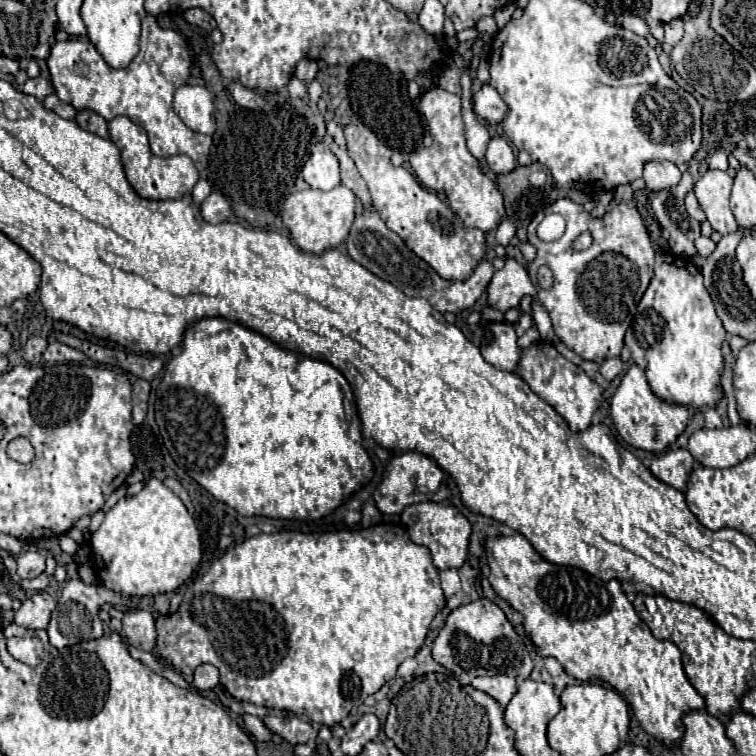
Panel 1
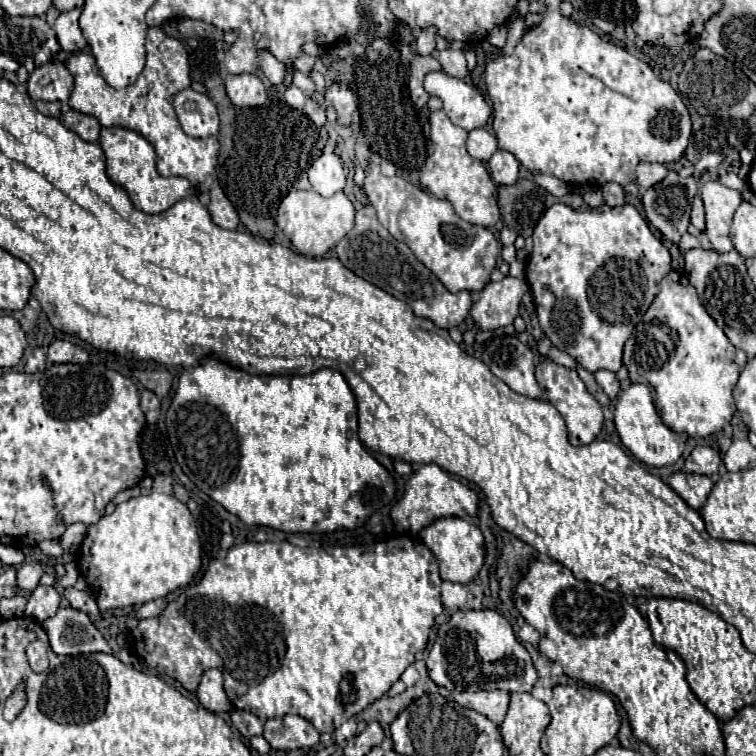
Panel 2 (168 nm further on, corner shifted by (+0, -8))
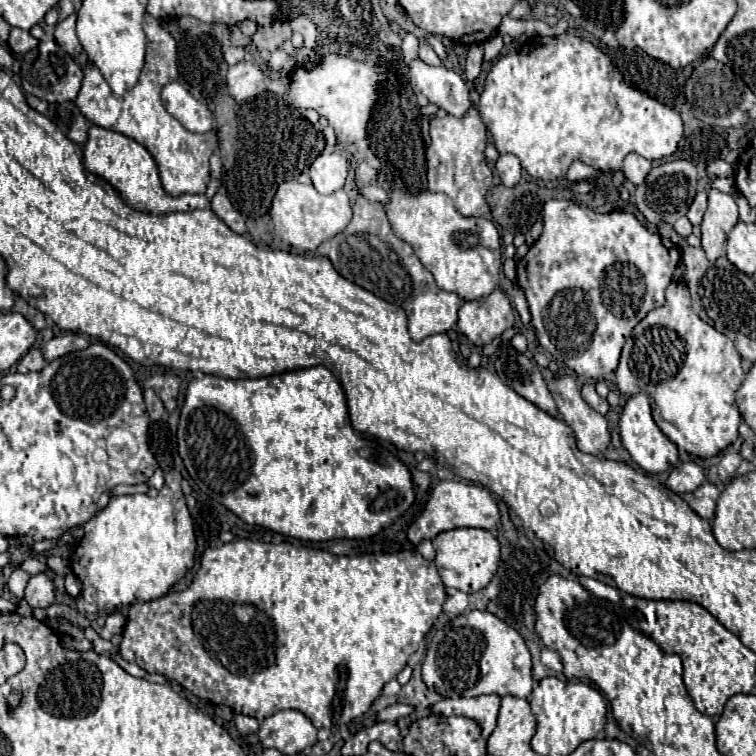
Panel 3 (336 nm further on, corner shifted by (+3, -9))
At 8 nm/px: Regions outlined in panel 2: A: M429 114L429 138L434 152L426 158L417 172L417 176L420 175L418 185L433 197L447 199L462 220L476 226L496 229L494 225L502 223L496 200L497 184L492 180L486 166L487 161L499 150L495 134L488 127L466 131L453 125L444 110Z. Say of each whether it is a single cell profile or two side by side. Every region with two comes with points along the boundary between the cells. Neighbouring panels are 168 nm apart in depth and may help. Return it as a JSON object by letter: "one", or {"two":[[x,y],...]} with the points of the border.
{"A":{"two":[[469,131],[466,138],[467,152],[485,163]]}}

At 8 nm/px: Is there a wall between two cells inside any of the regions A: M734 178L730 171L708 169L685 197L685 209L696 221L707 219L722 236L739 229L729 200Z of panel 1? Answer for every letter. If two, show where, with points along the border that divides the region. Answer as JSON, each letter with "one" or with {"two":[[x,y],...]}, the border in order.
{"A":{"two":[[692,190],[698,204],[706,218]]}}

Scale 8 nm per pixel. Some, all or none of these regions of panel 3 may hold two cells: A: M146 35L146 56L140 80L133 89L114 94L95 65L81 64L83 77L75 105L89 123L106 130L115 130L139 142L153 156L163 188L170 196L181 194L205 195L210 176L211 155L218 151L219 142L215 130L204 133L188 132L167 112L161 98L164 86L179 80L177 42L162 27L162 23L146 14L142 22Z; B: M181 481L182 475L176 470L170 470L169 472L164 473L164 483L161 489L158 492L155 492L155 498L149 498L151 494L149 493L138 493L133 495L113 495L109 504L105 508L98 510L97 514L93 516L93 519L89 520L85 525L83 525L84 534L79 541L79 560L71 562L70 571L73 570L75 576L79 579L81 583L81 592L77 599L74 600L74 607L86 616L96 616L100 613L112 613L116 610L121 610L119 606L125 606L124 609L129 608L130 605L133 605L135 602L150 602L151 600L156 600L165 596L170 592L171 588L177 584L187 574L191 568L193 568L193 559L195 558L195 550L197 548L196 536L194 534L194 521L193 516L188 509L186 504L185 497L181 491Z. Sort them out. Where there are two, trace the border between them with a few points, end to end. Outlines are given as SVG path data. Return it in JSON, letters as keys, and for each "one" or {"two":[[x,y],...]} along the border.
{"A":"one","B":"one"}

